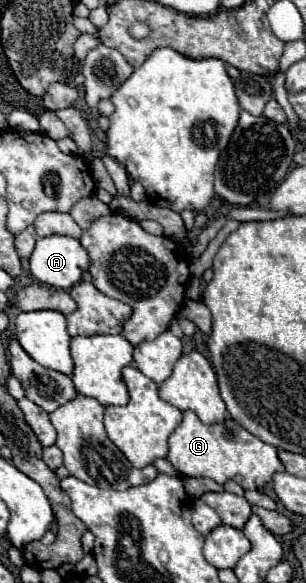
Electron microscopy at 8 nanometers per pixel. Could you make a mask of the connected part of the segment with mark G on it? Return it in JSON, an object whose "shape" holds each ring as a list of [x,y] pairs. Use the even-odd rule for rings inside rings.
{"shape":[[[193,411],[183,413],[181,425],[169,437],[167,461],[185,477],[209,477],[221,485],[233,479],[243,489],[261,489],[271,481],[273,473],[285,469],[277,457],[277,449],[251,435],[237,421],[227,419],[223,423],[205,425]]]}

